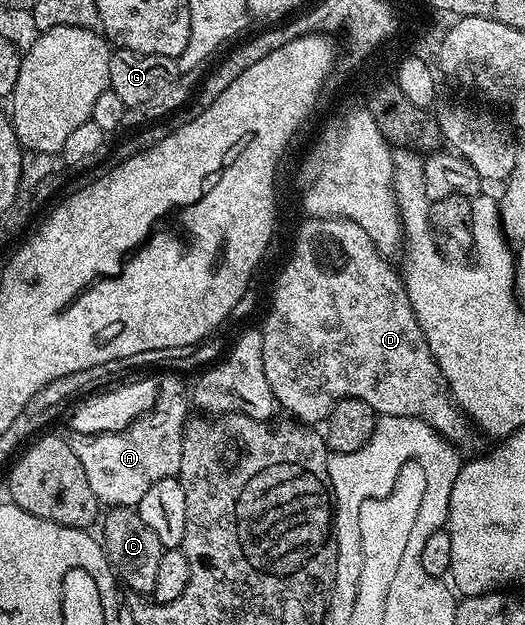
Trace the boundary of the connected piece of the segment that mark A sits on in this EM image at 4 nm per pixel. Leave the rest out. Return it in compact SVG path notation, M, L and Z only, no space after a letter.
M165 374L159 380L156 403L124 431L89 435L75 444L78 461L86 469L86 481L90 481L100 504L135 508L150 485L179 476L184 429L190 418L190 387L180 379L179 374Z

